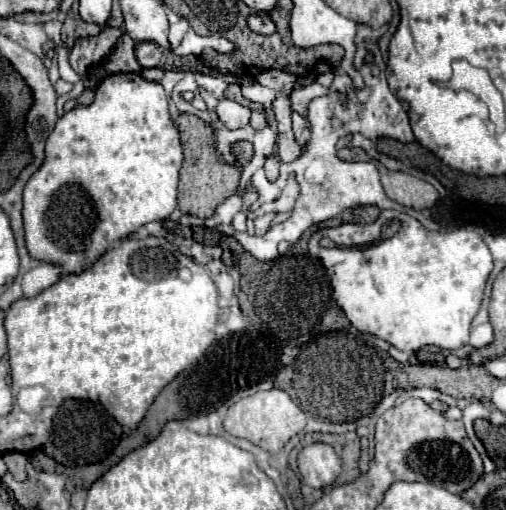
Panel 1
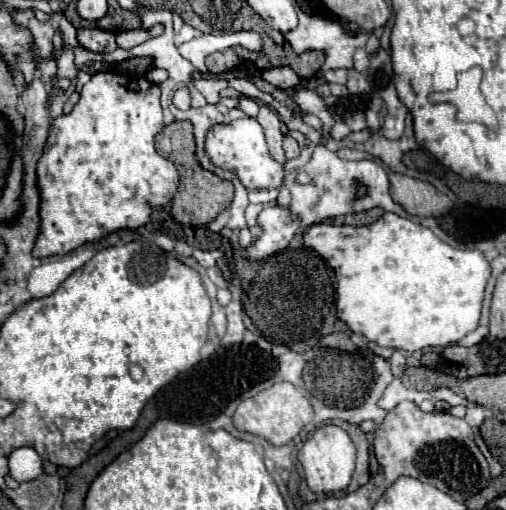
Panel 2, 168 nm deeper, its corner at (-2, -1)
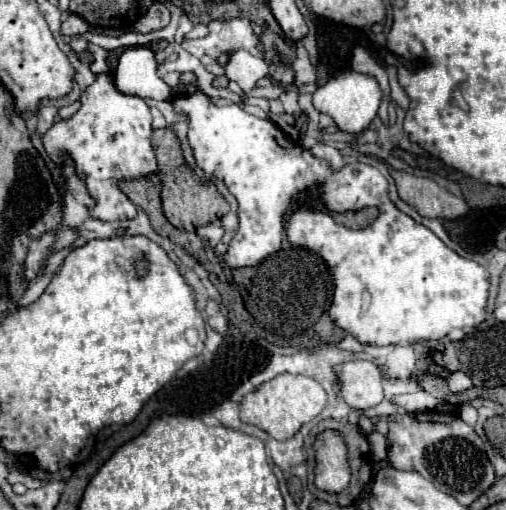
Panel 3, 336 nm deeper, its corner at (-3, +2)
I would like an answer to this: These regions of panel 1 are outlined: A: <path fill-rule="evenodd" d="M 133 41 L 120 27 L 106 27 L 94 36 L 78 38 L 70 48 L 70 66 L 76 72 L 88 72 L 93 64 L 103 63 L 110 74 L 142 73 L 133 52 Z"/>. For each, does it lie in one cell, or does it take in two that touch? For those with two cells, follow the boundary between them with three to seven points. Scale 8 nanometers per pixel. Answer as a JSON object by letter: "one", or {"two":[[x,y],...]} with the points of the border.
{"A":{"two":[[122,30],[114,48],[103,62]]}}

